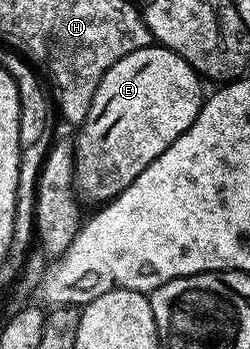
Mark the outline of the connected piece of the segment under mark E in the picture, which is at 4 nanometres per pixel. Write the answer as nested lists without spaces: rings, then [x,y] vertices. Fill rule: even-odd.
[[[158,44],[139,48],[123,56],[123,60],[111,64],[111,68],[107,68],[99,80],[91,108],[85,121],[80,123],[78,130],[81,131],[75,137],[73,172],[78,195],[86,203],[105,204],[125,191],[135,180],[135,176],[139,176],[139,172],[147,168],[147,164],[155,161],[175,139],[191,128],[195,116],[199,116],[201,111],[201,85],[202,77],[183,56]]]

